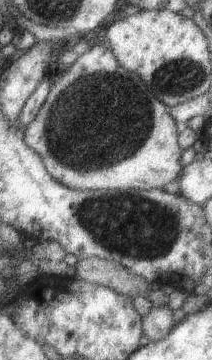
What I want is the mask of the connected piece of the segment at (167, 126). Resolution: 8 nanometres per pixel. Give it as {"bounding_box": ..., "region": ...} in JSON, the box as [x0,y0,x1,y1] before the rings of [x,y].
{"bounding_box":[24,43,183,190],"region":[[[107,43],[97,44],[97,46],[91,47],[88,52],[79,55],[77,62],[72,66],[62,67],[60,71],[54,72],[51,77],[52,87],[47,95],[47,100],[45,100],[41,110],[37,113],[37,118],[27,126],[27,130],[24,132],[24,140],[32,150],[35,150],[35,152],[41,156],[41,160],[43,160],[47,172],[49,172],[55,180],[58,180],[66,187],[75,188],[75,190],[161,189],[165,188],[167,184],[179,180],[181,170],[183,170],[183,166],[181,166],[182,150],[178,141],[181,125],[173,120],[173,117],[168,111],[169,107],[155,98],[155,94],[145,86],[145,82],[143,82],[137,74],[125,70],[125,68],[117,62],[117,58],[115,58],[113,51]]]}

